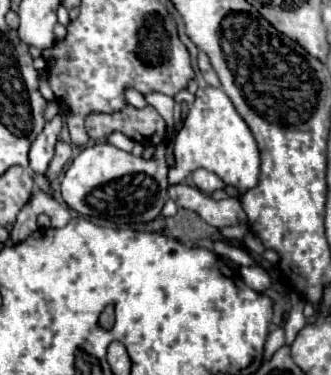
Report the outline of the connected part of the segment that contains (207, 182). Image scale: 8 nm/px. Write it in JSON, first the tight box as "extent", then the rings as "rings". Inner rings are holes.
{"extent":[191,170,225,194],"rings":[[[195,170],[195,172],[191,174],[191,178],[193,178],[195,186],[197,186],[201,192],[205,192],[205,194],[211,194],[211,192],[215,192],[215,190],[219,190],[219,188],[225,188],[225,184],[221,182],[221,178],[217,178],[217,174],[213,174],[213,172],[209,172],[209,170]]]}

